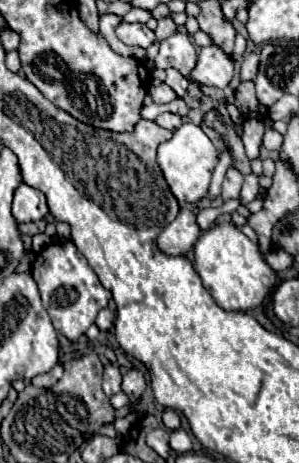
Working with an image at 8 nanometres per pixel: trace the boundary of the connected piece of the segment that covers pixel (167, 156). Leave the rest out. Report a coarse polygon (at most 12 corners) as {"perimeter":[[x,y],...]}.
{"perimeter":[[187,122],[157,148],[179,204],[209,192],[217,148]]}

